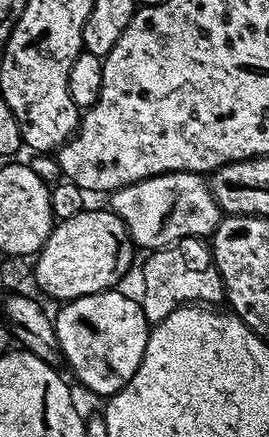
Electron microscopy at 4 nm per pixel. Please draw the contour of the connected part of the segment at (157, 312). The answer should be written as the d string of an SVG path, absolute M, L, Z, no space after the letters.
M199 237L179 240L167 248L155 249L147 256L149 257L142 268L143 290L140 301L149 325L164 321L176 308L195 302L214 304L218 298L221 299L221 289L208 285L217 285L219 276L211 249Z

